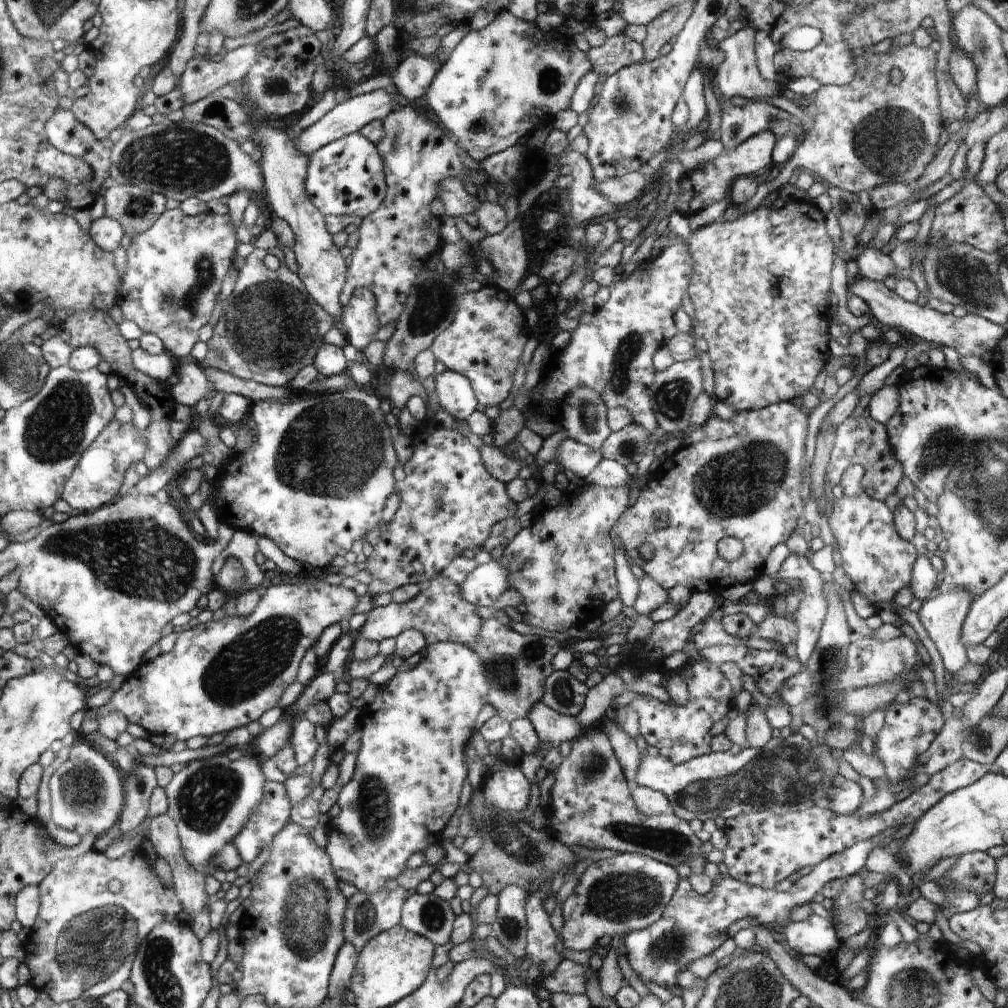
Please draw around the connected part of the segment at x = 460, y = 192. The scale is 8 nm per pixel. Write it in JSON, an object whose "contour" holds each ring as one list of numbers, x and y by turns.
{"contour":[[456,178,442,180,440,186,438,198,451,209,453,217,466,216,466,214,472,214,478,209,478,198,468,194,460,180,456,180]]}

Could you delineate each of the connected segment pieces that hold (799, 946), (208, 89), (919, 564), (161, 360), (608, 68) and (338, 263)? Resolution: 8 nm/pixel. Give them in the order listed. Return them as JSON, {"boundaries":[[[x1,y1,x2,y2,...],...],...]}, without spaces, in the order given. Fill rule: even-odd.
{"boundaries":[[[814,912,800,922,788,922,780,933,796,954,816,955,828,962,833,962,842,943,834,925]],[[240,46,240,48,236,48,236,50,232,50,232,52,227,52,226,56,223,59,218,60,218,62,214,60,210,60,208,56,200,57,195,55,190,62,188,62,186,69,182,76,180,76,180,82,176,85,176,88,179,90,179,93,182,96,182,100,184,100,184,104,192,104,192,102,198,102,202,98,213,94,215,91,218,91,219,88,222,88,225,85,230,85,234,82,240,82,240,80,244,79,244,74,248,72,248,68,252,68,256,62,258,62,258,54,260,54,260,50,258,50,258,46]],[[920,554,912,564,910,589,918,600,924,602,936,593,940,573,934,570,929,555]],[[140,347,131,352,130,366,162,383,166,382,167,378,175,372,176,362,177,360,166,352,154,356]],[[618,33,600,47,590,47,585,52,591,63,591,69,596,74,606,74,610,77,622,68,640,63,644,58,644,50,641,44,634,42,624,33]],[[255,125,253,140,262,147,263,156,259,164,265,178,264,193,272,206,273,214,285,220,294,232,296,245,292,250,298,261,298,277,304,282,310,297,326,309,330,316,339,319,344,311,340,300,342,284,346,283,348,278,346,272,349,270,346,270,346,264,338,252,333,236,326,230,325,215,313,206,312,199,305,188,309,156,298,152,294,141,290,140,282,130,273,127]]]}

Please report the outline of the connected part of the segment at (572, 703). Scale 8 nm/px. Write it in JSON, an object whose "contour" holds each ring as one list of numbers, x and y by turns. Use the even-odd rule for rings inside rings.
{"contour":[[558,670,551,675,545,683,545,699,541,701,550,710,554,710,565,716,576,717,584,708,585,699,588,695,588,688,580,683,568,672,568,670]]}

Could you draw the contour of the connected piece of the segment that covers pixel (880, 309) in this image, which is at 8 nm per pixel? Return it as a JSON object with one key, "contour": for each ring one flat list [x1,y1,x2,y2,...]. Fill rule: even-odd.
{"contour":[[857,277,849,283,849,295,862,298,871,309,871,315,876,317,880,324,891,328,903,328,922,341,949,346,962,356,976,356,982,358,986,353,992,353,997,348,1000,338,1006,335,1007,330,1002,325,993,324,974,314,966,314,963,318,956,318,952,313,941,314,929,306,918,306,907,302,889,290,885,284,874,282,868,278]]}

